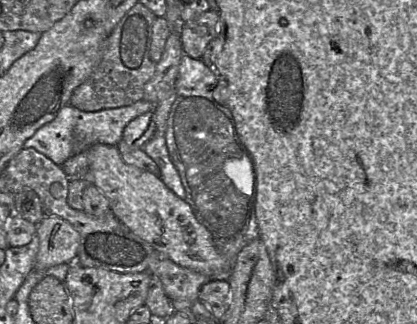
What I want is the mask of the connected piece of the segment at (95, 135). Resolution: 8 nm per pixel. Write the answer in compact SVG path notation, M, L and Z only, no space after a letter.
M142 99L130 106L84 112L68 103L58 111L51 122L43 125L28 138L24 142L23 148L34 148L56 165L62 166L73 155L76 141L78 141L78 149L81 151L87 151L90 146L98 143L117 146L122 141L123 131L127 124L142 114L153 112L154 107L155 105Z

